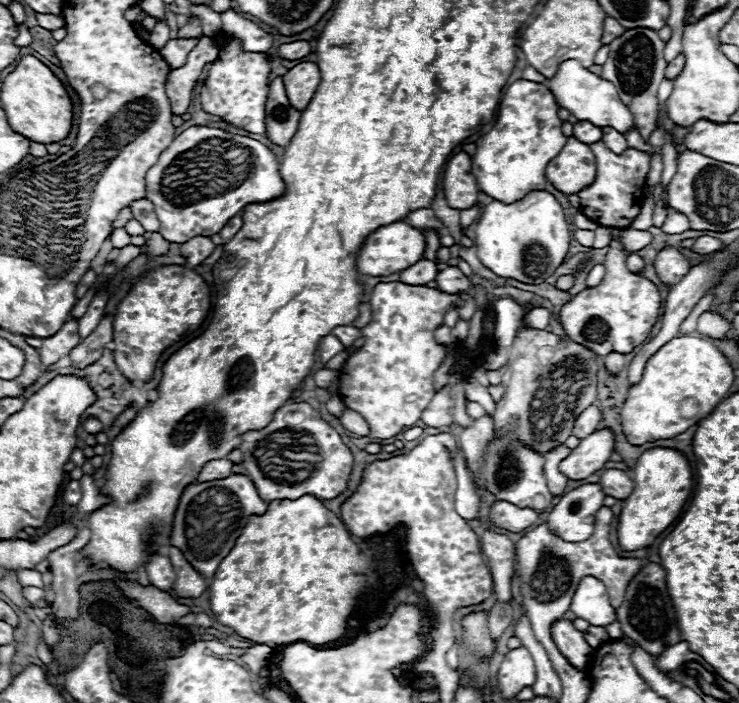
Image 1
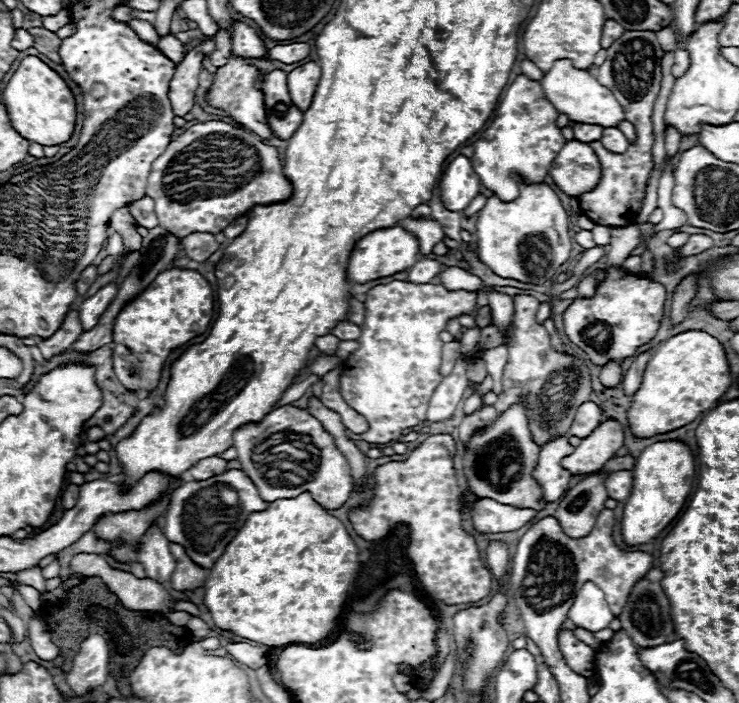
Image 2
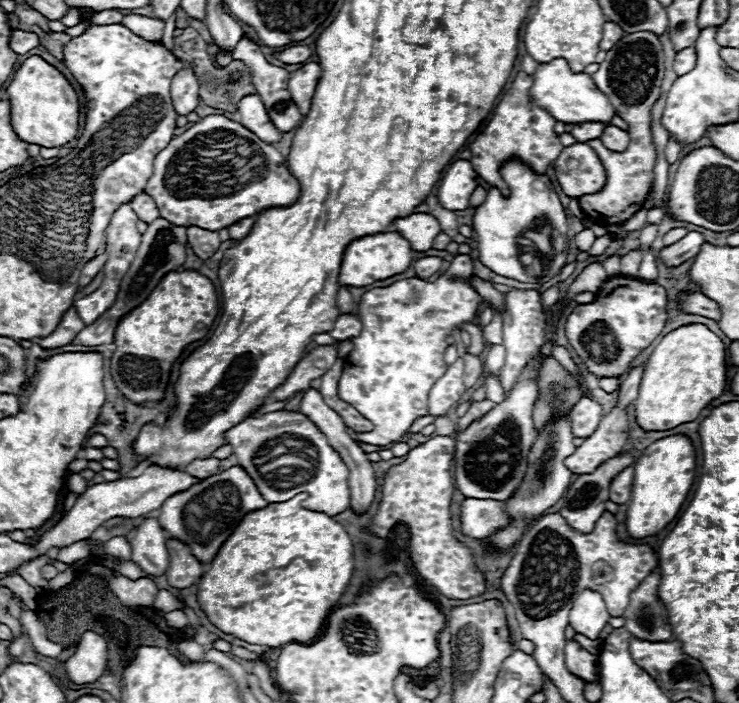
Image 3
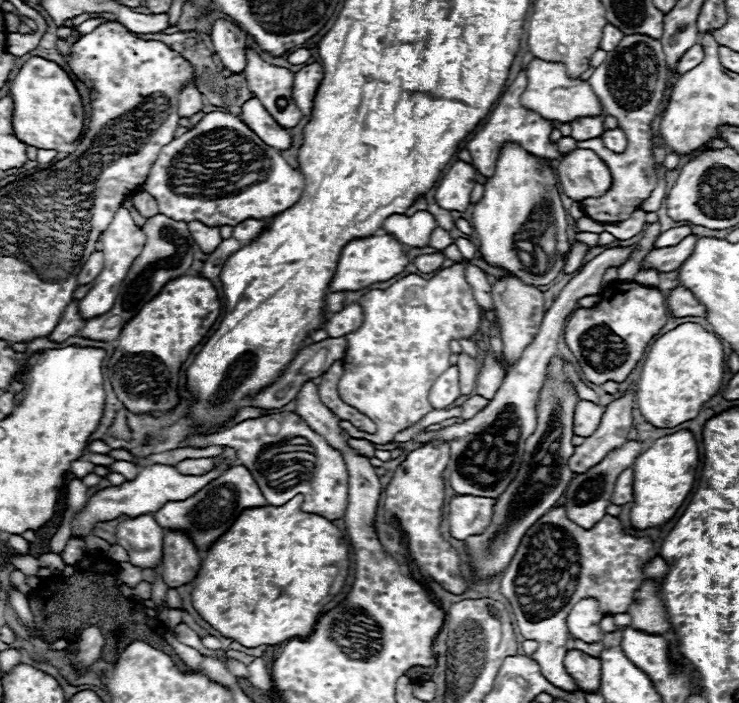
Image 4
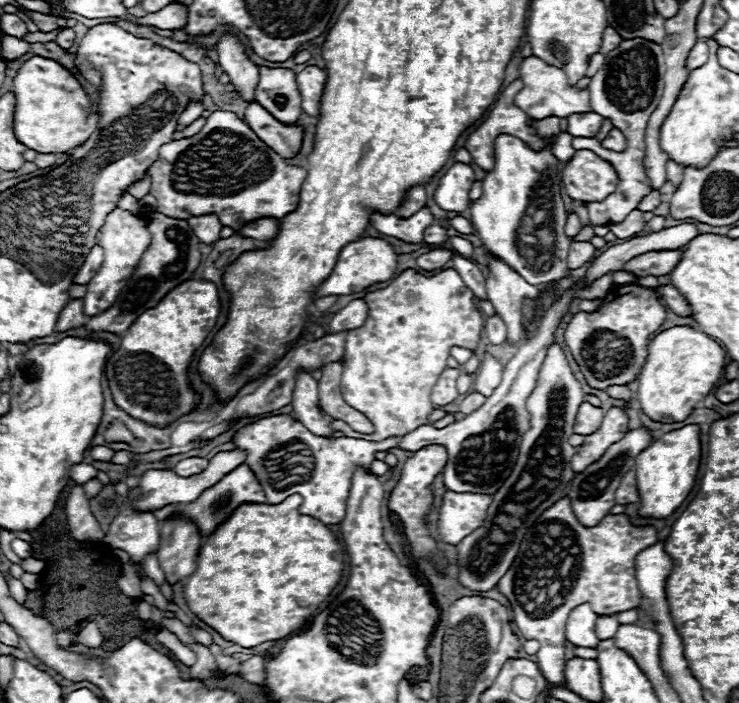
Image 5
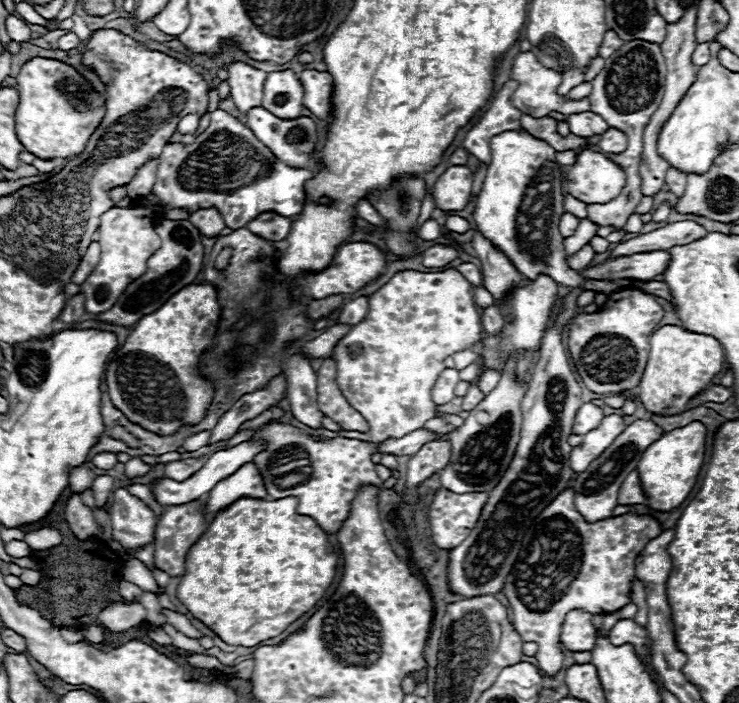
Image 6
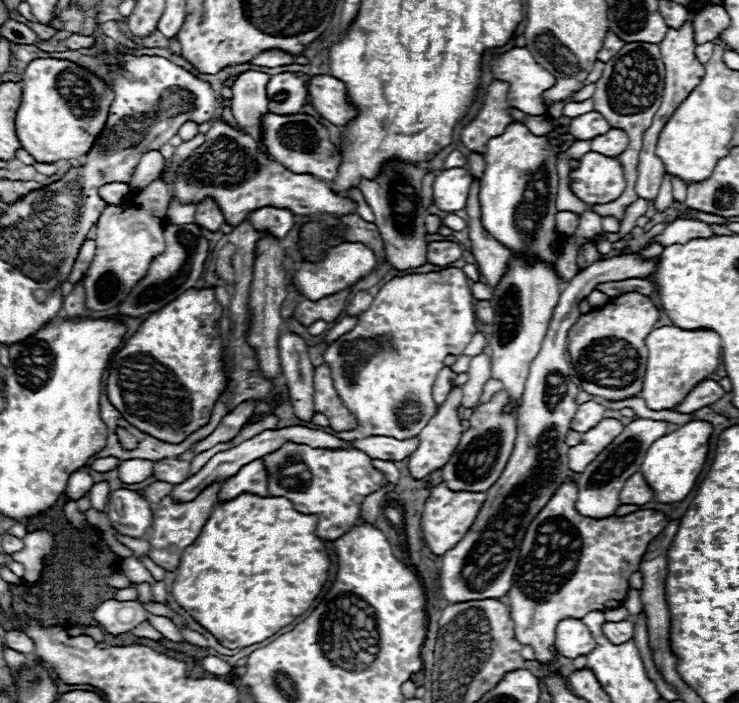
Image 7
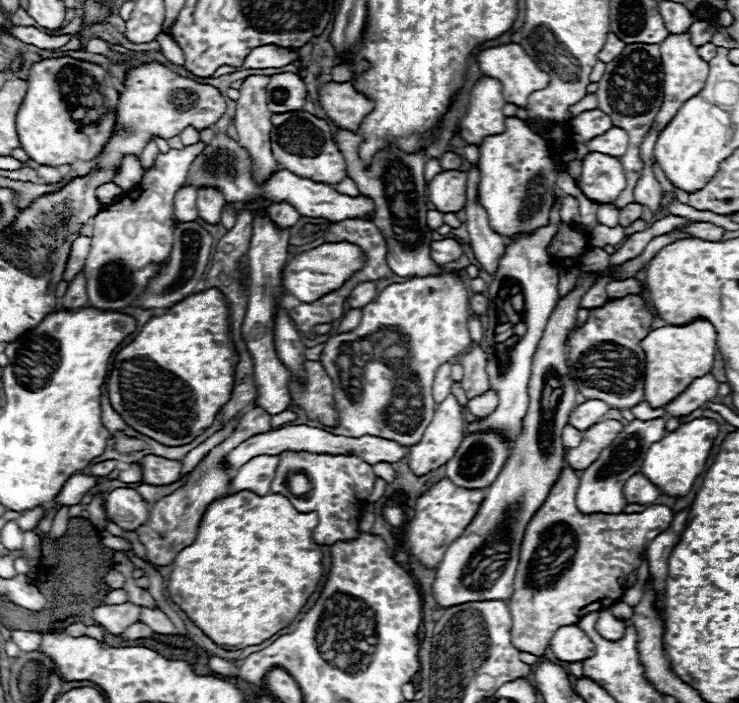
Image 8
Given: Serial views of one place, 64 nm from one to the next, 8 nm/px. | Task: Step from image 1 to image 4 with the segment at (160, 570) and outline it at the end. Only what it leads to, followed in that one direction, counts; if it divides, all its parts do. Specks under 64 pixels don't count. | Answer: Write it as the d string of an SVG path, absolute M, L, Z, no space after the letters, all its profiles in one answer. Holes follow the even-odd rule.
M152 514L124 518L116 526L112 544L120 544L130 554L130 564L138 568L152 568L162 558L164 530Z

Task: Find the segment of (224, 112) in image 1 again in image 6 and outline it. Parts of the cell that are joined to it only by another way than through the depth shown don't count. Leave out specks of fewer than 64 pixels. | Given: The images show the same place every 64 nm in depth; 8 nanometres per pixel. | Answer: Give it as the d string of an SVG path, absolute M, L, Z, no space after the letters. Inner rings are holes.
M254 108L248 114L248 122L246 126L258 136L258 140L262 140L262 144L266 144L274 156L278 156L278 160L282 160L284 164L292 166L292 168L306 168L312 172L322 170L324 166L316 162L316 158L312 158L312 152L318 148L318 128L314 124L312 118L308 116L298 116L294 120L282 120L274 114L270 114L264 108Z

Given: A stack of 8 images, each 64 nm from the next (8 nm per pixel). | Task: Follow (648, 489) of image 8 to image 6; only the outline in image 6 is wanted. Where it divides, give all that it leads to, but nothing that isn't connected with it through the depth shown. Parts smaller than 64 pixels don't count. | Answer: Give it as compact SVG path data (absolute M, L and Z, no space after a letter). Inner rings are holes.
M630 472L630 476L624 480L620 492L618 492L618 504L644 504L646 494L640 484L638 472Z

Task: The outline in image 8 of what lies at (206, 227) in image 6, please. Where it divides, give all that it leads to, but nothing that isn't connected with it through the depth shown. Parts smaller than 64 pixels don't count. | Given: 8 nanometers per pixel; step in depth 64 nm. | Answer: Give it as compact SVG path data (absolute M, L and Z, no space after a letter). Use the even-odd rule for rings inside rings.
M200 188L196 206L200 218L204 218L208 224L218 224L224 208L224 196L218 188Z

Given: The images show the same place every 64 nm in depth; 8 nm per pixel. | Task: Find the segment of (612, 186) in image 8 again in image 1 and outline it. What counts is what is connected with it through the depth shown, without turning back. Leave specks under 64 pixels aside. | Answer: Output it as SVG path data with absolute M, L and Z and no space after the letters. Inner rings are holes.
M568 138L560 154L546 168L548 182L564 192L578 194L582 188L588 188L596 178L596 158L588 144Z

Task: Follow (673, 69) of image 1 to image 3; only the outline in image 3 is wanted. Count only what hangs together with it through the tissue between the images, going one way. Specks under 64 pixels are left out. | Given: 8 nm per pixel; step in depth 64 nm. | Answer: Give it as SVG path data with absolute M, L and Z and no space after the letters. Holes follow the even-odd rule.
M690 46L690 48L686 48L686 50L676 54L676 58L674 58L674 72L678 76L690 72L694 66L696 66L696 48Z

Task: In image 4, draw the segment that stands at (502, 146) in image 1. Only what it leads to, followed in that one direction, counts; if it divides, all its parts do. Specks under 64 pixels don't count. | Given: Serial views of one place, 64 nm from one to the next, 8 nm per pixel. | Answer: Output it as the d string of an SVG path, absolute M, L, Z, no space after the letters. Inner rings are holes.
M520 72L516 76L516 80L508 86L508 90L498 98L494 110L490 112L486 124L472 136L472 140L468 140L466 150L472 154L472 166L484 174L486 178L494 176L494 168L496 168L496 160L500 154L500 148L504 142L516 142L520 144L526 152L538 156L538 158L548 158L548 160L556 160L560 158L558 148L554 142L550 142L550 132L552 132L552 122L544 120L542 116L538 116L536 112L530 112L526 108L520 106L520 94L526 88L526 76L524 72Z

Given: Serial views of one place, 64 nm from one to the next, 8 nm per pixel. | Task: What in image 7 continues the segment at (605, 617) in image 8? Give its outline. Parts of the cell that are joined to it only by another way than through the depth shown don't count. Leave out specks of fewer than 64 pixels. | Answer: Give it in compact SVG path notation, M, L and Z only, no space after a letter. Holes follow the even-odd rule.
M630 620L622 622L604 622L602 624L602 634L612 642L612 644L622 644L634 636L634 624Z

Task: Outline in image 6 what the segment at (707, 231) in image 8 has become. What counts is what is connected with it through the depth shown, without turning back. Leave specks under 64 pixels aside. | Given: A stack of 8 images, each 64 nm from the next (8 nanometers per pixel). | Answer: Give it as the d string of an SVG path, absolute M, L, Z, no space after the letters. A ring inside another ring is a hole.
M684 220L684 222L674 222L674 224L666 224L650 234L642 234L638 238L632 238L628 242L620 242L610 250L610 258L616 256L630 256L630 254L638 254L638 252L652 252L652 250L670 250L672 246L678 244L688 244L690 240L698 240L698 236L706 236L706 228L692 222L692 220Z

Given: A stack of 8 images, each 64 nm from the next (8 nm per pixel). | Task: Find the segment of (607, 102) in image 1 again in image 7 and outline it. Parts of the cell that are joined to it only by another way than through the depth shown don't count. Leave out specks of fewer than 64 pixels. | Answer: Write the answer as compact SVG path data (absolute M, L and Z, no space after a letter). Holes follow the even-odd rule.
M512 48L504 54L492 54L488 60L488 68L494 74L494 78L510 84L510 88L508 88L510 106L514 106L526 114L532 114L532 116L542 116L546 112L540 102L540 94L546 92L548 88L552 88L556 78L548 70L544 70L540 64L536 64L536 60L532 58L532 54L526 48ZM588 98L588 100L584 100L584 102L570 102L570 104L564 106L562 112L564 112L564 116L574 118L574 116L586 114L586 112L590 112L590 110L594 110L594 102L592 102L592 98Z

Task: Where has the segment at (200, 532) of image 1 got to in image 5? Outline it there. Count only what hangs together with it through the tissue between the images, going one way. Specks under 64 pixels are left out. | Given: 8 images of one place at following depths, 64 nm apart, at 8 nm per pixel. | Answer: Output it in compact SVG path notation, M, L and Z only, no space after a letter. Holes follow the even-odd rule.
M242 464L242 466L234 468L234 470L232 470L230 474L226 474L222 480L218 480L212 488L204 490L198 500L188 502L188 504L168 504L168 506L164 506L164 508L160 508L160 510L154 510L154 516L158 516L158 520L164 520L164 518L174 516L174 514L184 514L184 516L188 516L188 518L192 518L192 520L196 522L196 526L198 526L198 530L202 532L202 536L208 536L208 534L212 534L212 532L216 530L216 526L218 526L220 522L224 522L224 520L232 514L232 510L234 510L238 504L242 504L242 502L260 502L260 504L266 502L266 494L262 492L262 486L260 486L258 478L254 476L254 472L252 472L252 468L250 468L248 464Z

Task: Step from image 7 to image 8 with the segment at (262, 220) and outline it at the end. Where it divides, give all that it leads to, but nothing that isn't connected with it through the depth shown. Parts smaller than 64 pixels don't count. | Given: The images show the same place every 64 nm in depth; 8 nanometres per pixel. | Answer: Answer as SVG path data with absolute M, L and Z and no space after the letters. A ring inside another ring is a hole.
M278 202L278 204L270 204L270 218L276 226L280 228L290 228L300 220L300 214L294 206L290 206L288 202Z

